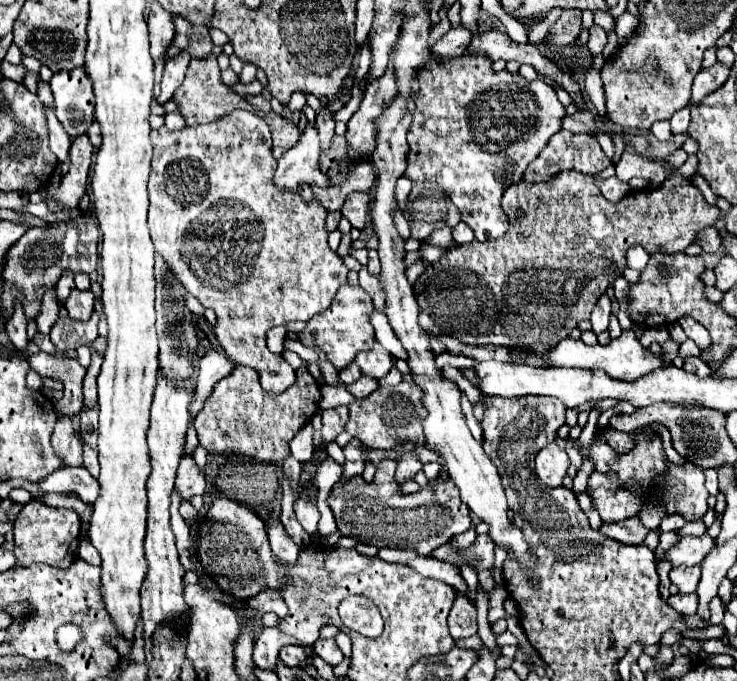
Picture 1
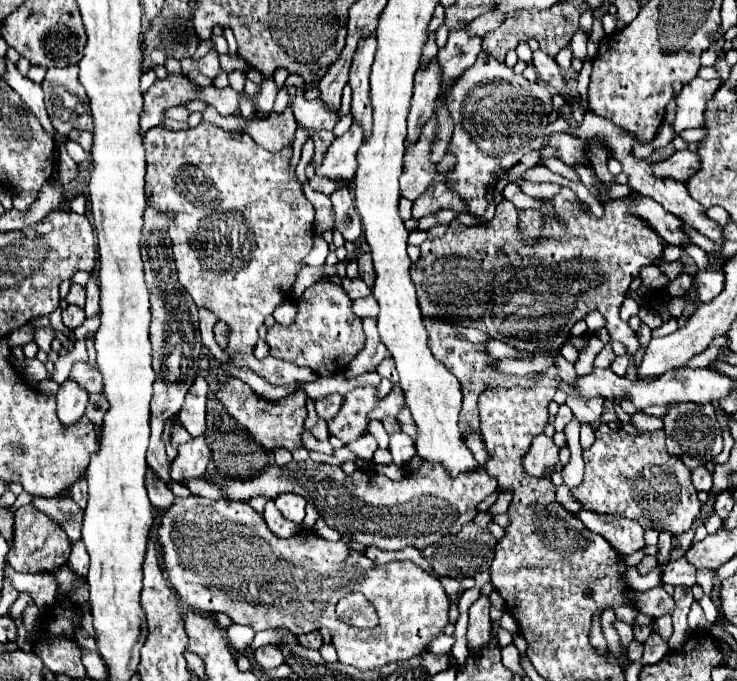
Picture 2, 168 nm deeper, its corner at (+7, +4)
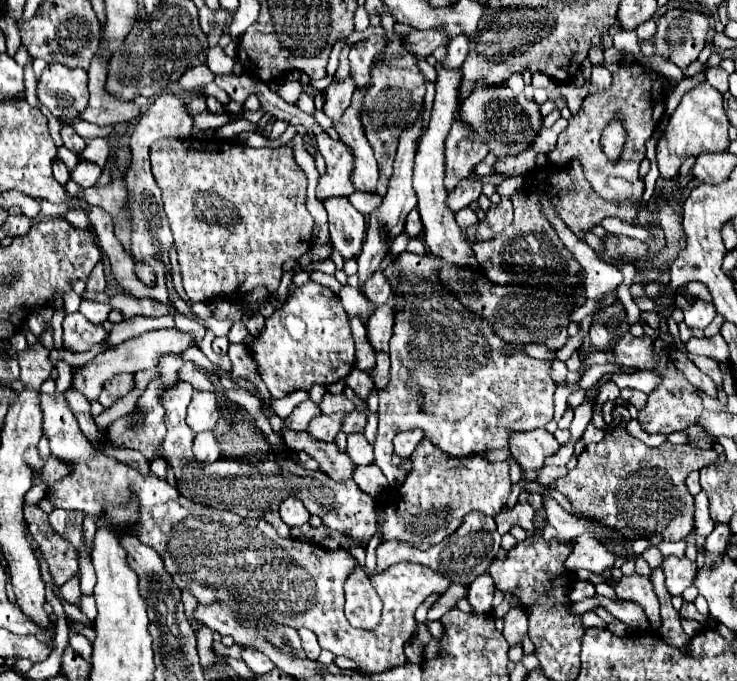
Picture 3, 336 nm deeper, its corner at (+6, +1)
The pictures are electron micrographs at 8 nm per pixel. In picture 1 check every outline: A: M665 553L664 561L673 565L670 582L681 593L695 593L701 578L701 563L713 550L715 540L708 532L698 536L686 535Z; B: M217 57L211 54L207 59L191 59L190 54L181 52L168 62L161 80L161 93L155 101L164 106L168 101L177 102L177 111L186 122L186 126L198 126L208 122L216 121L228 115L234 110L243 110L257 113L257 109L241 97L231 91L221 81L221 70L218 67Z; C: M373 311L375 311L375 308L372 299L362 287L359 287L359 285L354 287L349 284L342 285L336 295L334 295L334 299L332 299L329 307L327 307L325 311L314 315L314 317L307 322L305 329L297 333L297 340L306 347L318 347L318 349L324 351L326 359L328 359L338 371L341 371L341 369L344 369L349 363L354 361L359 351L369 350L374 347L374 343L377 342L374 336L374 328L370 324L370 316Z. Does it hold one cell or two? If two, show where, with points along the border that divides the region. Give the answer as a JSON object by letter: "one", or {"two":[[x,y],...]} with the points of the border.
{"A":{"two":[[700,566],[680,564],[673,567]]},"B":{"two":[[191,59],[184,72],[183,81],[172,95],[173,99]]},"C":"one"}

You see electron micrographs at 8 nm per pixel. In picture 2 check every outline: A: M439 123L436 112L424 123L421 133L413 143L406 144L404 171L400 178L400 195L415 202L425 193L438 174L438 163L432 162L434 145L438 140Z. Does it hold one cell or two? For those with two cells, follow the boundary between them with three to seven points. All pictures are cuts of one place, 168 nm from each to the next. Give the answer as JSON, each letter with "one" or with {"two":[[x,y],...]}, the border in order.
{"A":"one"}

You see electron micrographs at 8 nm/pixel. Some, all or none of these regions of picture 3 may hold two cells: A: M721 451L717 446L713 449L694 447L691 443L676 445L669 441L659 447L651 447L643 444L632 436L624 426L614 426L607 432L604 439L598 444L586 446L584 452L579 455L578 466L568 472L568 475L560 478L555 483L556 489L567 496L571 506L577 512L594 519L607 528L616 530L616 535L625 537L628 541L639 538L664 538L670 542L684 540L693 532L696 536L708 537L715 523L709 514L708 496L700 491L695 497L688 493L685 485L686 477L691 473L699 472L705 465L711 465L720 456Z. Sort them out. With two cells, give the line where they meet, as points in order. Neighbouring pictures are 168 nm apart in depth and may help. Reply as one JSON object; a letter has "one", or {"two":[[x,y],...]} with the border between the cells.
{"A":{"two":[[694,497],[693,514],[692,531]]}}

